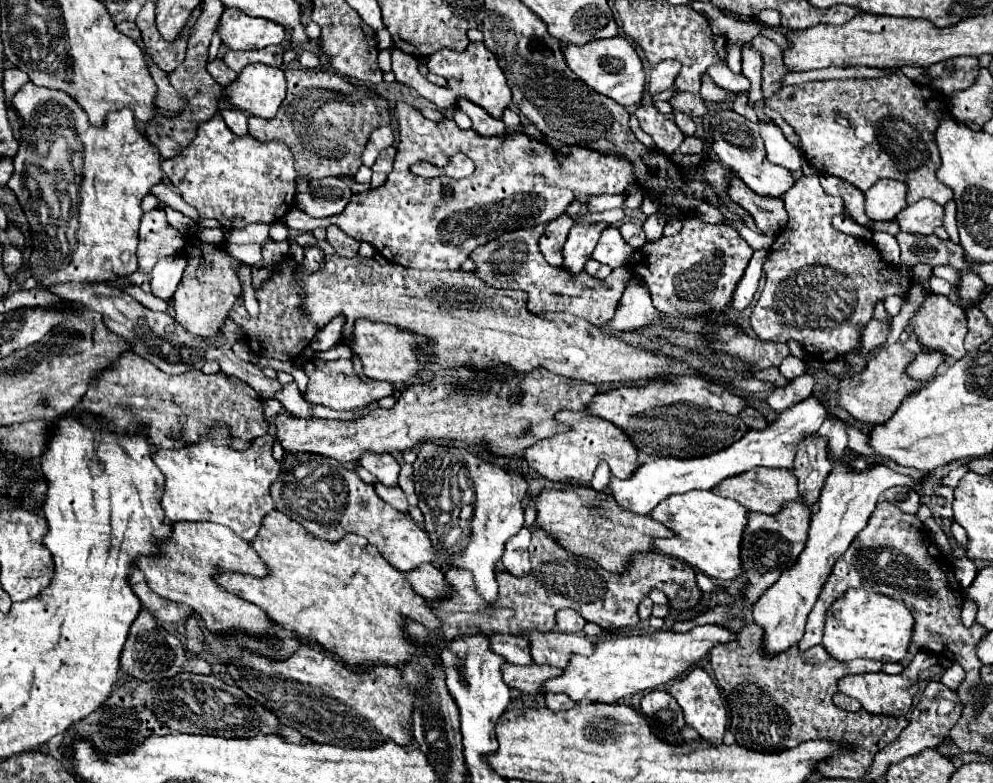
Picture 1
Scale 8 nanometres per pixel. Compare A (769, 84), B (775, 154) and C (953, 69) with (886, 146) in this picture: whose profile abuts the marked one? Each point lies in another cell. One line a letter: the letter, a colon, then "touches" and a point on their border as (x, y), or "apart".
A: touches (772, 94)
B: touches (767, 123)
C: touches (937, 91)

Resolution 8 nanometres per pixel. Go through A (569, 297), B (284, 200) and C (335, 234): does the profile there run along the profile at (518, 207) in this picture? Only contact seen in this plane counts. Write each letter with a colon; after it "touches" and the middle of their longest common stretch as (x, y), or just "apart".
A: touches (505, 233)
B: touches (288, 210)
C: touches (343, 231)

